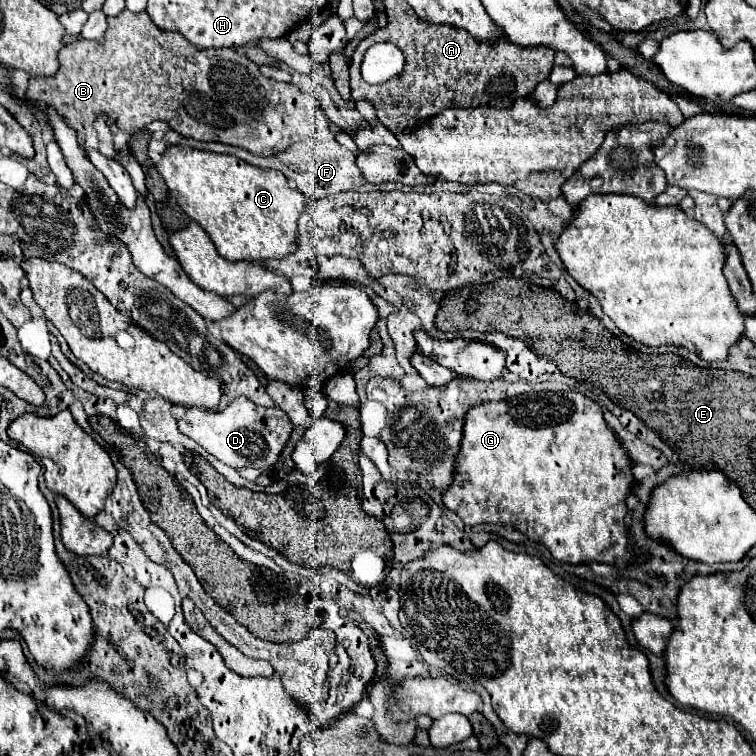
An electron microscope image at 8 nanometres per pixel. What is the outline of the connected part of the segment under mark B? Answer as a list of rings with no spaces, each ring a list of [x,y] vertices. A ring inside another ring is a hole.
[[[124,9],[118,17],[108,17],[108,29],[102,41],[74,41],[64,45],[60,51],[58,73],[52,77],[30,77],[28,99],[40,109],[56,105],[60,115],[80,133],[80,145],[84,145],[86,129],[92,127],[94,115],[100,111],[108,113],[108,121],[116,117],[120,131],[128,135],[134,135],[148,123],[162,119],[182,137],[236,145],[262,157],[286,151],[292,143],[304,141],[314,133],[300,87],[264,77],[258,71],[258,65],[248,61],[248,57],[236,49],[192,49],[180,33],[156,29],[146,11],[132,13]]]

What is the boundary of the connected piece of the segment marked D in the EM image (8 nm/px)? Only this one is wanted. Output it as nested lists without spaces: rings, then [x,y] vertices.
[[[238,397],[224,411],[186,409],[184,417],[178,421],[178,431],[196,441],[204,451],[214,455],[218,461],[234,469],[242,467],[266,469],[278,461],[278,455],[292,433],[292,423],[288,415],[278,407],[266,409],[248,401],[246,397]]]

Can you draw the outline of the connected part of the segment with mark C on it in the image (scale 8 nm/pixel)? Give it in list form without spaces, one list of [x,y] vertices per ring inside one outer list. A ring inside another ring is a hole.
[[[170,145],[156,169],[184,213],[208,233],[224,259],[266,261],[296,251],[296,221],[308,205],[308,197],[290,189],[280,171],[258,169],[232,155],[198,151],[188,145]]]

